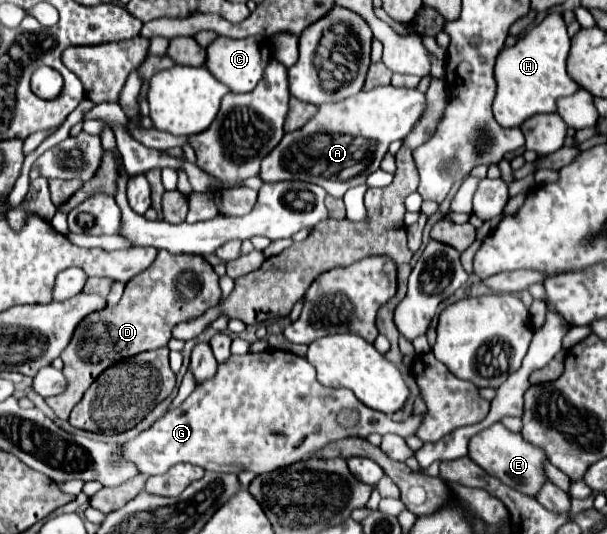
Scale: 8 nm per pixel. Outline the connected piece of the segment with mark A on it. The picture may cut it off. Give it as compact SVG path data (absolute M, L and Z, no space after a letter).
M392 85L360 91L344 101L320 105L316 115L298 131L286 133L272 153L262 161L260 177L268 181L308 181L320 185L328 195L342 199L344 193L380 167L392 141L404 139L426 107L424 93L418 89L398 89Z

